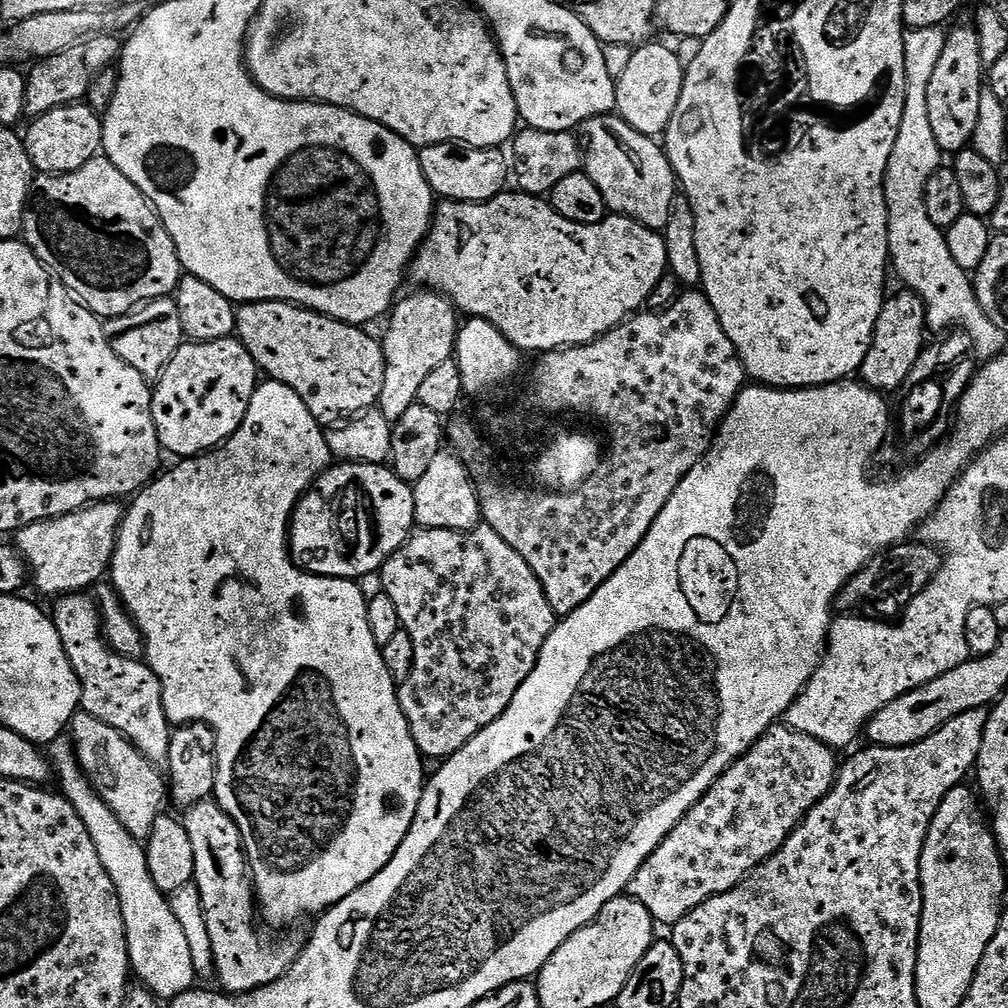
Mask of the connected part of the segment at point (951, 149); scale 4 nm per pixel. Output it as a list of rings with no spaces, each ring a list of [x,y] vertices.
[[[971,23],[951,28],[947,29],[938,66],[934,66],[934,74],[926,90],[930,130],[934,130],[934,142],[938,142],[944,154],[955,154],[971,145],[974,126],[978,126],[980,93],[986,88],[986,65],[982,58],[979,32]]]

